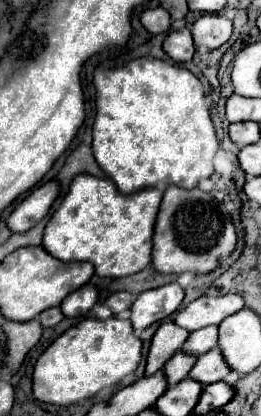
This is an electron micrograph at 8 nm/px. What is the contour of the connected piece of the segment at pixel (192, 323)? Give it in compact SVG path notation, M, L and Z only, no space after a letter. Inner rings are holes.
M239 294L225 296L201 296L193 300L187 308L179 310L175 316L175 324L193 332L205 326L219 326L227 316L239 312L243 308L243 298Z

